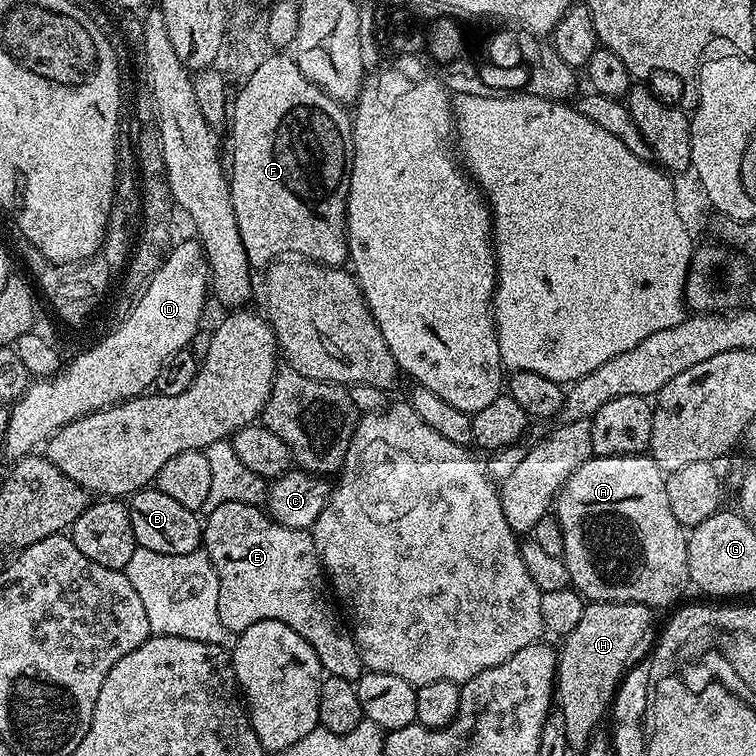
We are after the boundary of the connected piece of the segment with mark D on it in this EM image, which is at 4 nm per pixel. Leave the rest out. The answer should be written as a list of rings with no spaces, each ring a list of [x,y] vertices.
[[[195,239],[184,240],[173,243],[166,259],[162,262],[162,266],[158,270],[158,274],[154,274],[154,278],[150,278],[150,286],[146,286],[146,290],[139,297],[140,300],[132,309],[128,312],[128,317],[109,334],[105,340],[97,342],[93,348],[88,348],[85,352],[80,352],[72,361],[65,363],[61,367],[60,371],[55,373],[51,378],[36,378],[29,383],[28,389],[24,391],[11,405],[8,414],[8,433],[2,437],[2,444],[4,444],[4,452],[8,456],[12,456],[13,461],[21,460],[24,456],[31,456],[37,451],[36,448],[45,443],[49,436],[54,435],[62,426],[66,426],[70,422],[74,422],[78,418],[83,416],[89,416],[91,412],[98,412],[102,408],[110,408],[114,404],[119,404],[125,400],[132,399],[133,396],[143,396],[155,385],[156,379],[158,378],[159,371],[162,370],[162,366],[167,362],[168,359],[174,354],[178,354],[179,351],[187,349],[190,342],[196,336],[196,331],[200,328],[200,319],[204,316],[204,298],[208,296],[210,290],[210,273],[208,271],[208,259],[204,256],[204,249],[200,247],[199,243]]]

